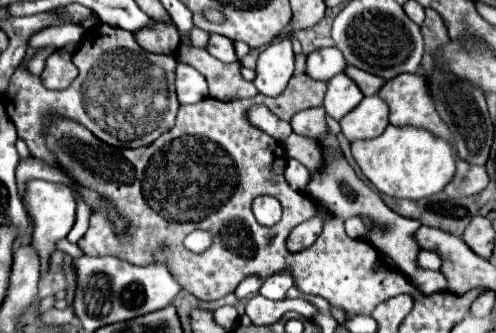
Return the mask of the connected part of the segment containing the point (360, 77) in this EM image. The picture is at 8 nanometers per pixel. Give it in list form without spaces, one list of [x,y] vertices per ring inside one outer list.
[[[348,66],[344,72],[358,84],[358,88],[364,96],[374,96],[378,92],[378,88],[384,84],[382,78],[370,74],[370,72],[362,72],[360,68],[354,68],[354,66]]]

